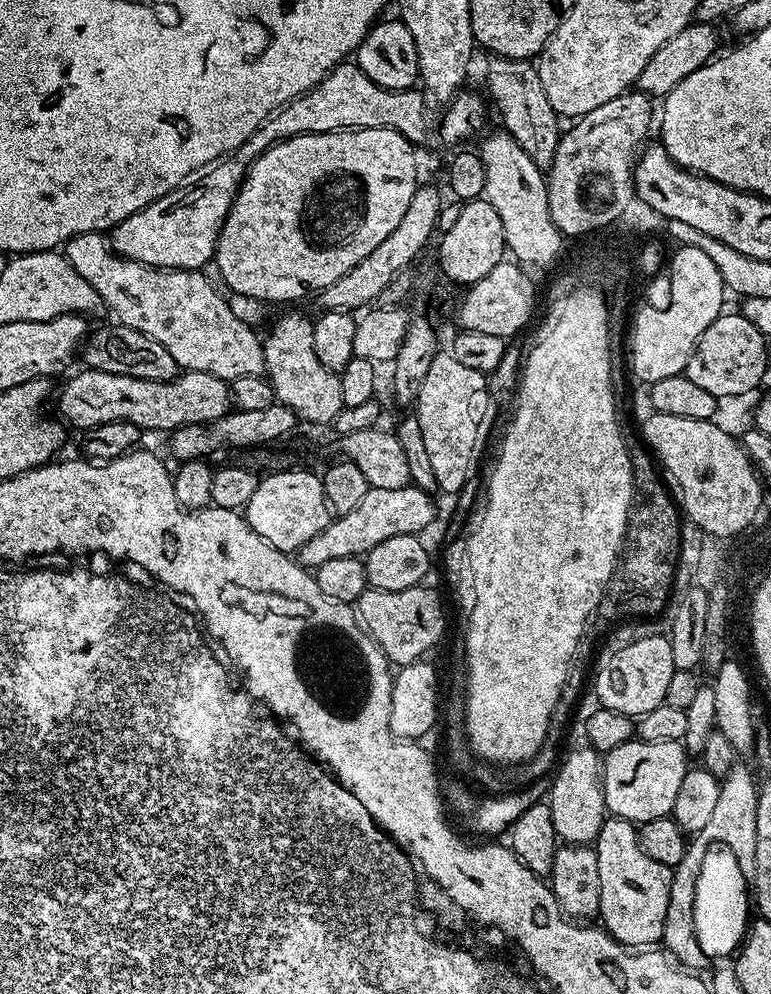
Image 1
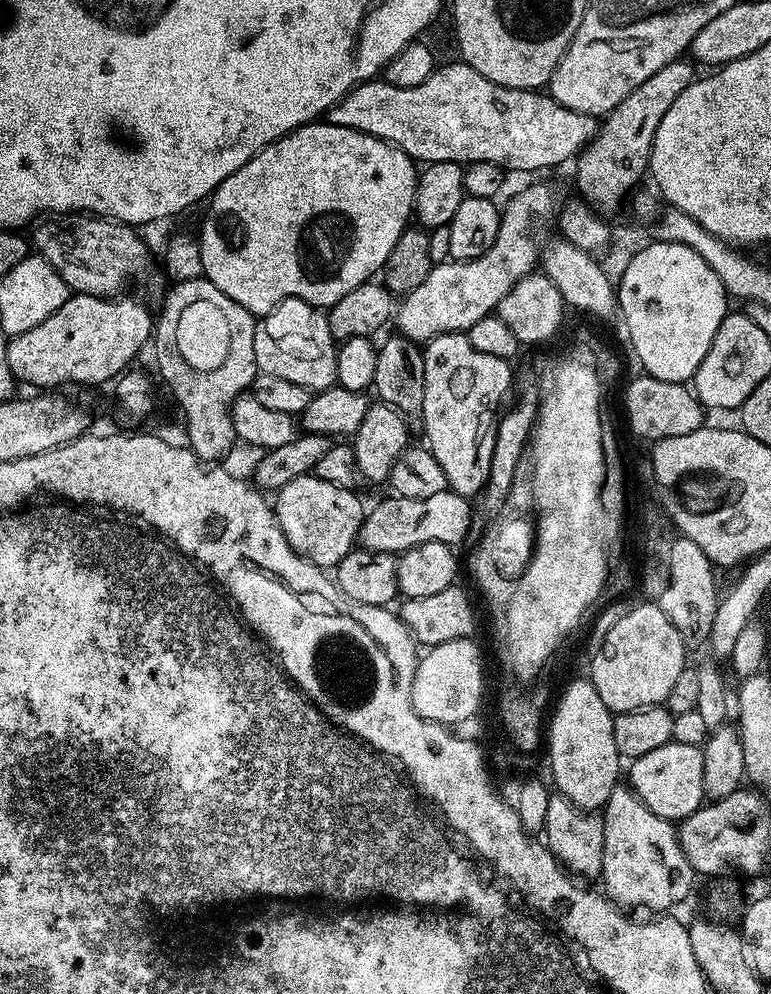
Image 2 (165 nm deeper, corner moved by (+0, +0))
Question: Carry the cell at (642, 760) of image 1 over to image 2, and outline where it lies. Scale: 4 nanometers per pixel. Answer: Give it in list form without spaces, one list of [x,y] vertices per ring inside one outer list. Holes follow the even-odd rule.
[[[673,742],[658,746],[658,750],[650,750],[650,754],[642,754],[627,765],[626,780],[637,798],[650,810],[654,810],[658,818],[679,822],[694,814],[694,810],[698,810],[705,803],[703,757],[703,751],[694,745]]]

